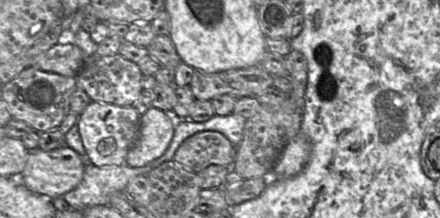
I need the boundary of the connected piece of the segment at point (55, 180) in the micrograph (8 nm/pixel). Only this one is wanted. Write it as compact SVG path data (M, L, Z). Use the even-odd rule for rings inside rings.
M70 147L28 151L29 157L19 181L33 193L54 199L81 183L85 165L81 156Z

